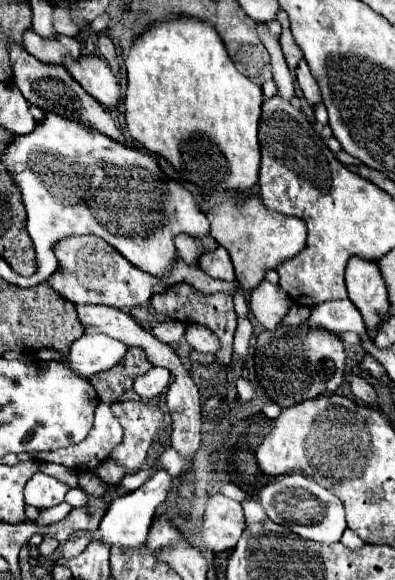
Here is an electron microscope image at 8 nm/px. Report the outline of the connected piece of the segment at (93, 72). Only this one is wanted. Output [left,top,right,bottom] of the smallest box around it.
[63,56,119,108]

